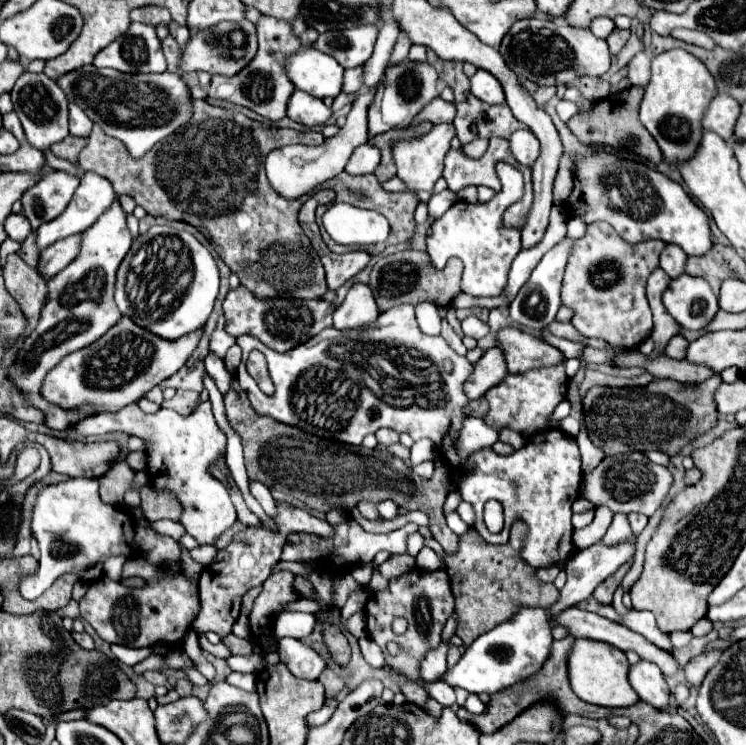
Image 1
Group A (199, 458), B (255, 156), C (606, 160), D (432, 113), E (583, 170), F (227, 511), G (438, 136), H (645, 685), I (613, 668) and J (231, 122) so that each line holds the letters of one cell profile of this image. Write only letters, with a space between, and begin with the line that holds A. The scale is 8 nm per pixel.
A F
B J
C E
D
G
H
I

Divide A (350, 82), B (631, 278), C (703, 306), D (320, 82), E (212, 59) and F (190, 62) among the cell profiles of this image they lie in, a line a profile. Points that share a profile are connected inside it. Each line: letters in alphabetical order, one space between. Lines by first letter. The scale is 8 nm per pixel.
A
B
C
D
E F

